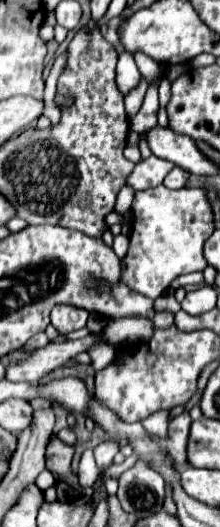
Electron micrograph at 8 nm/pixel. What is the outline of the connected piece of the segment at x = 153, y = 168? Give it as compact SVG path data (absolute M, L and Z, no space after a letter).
M149 156L149 158L141 160L133 168L133 172L125 180L125 186L133 188L133 192L155 188L155 186L159 186L163 182L165 174L169 174L171 168L173 168L173 164L169 160L161 160L157 156Z

